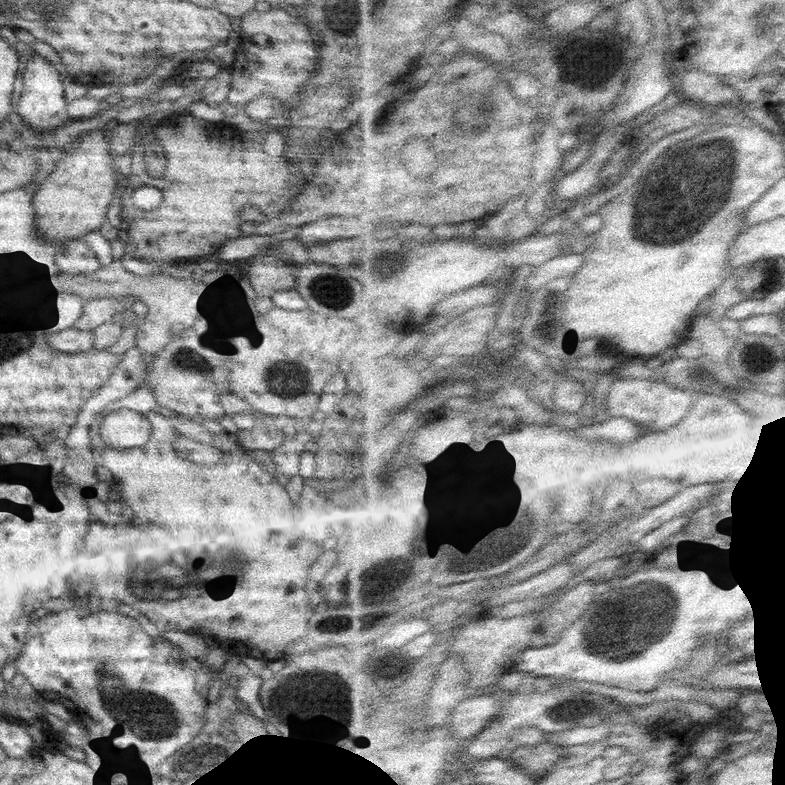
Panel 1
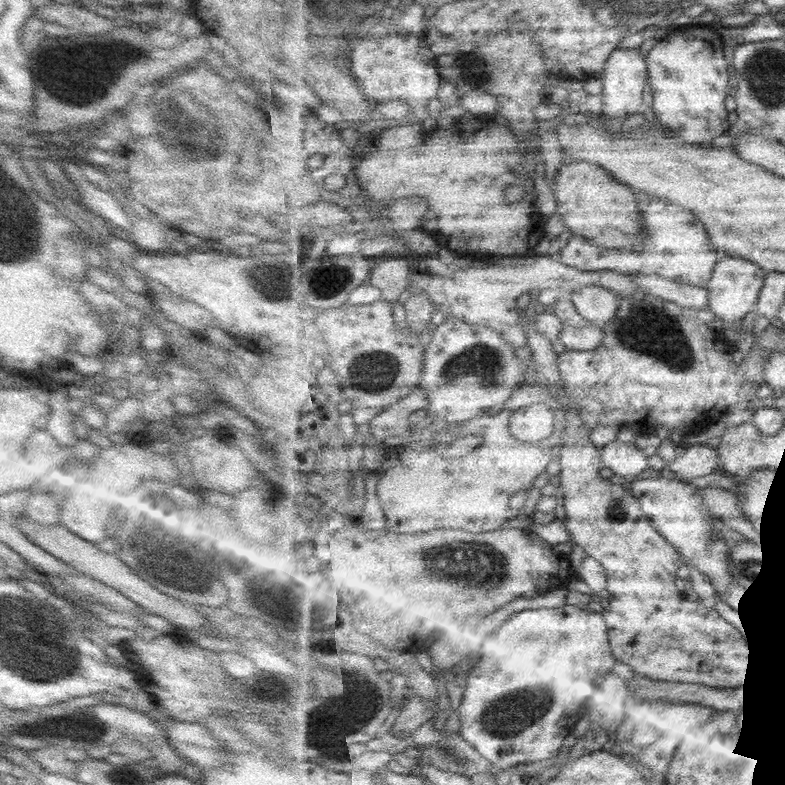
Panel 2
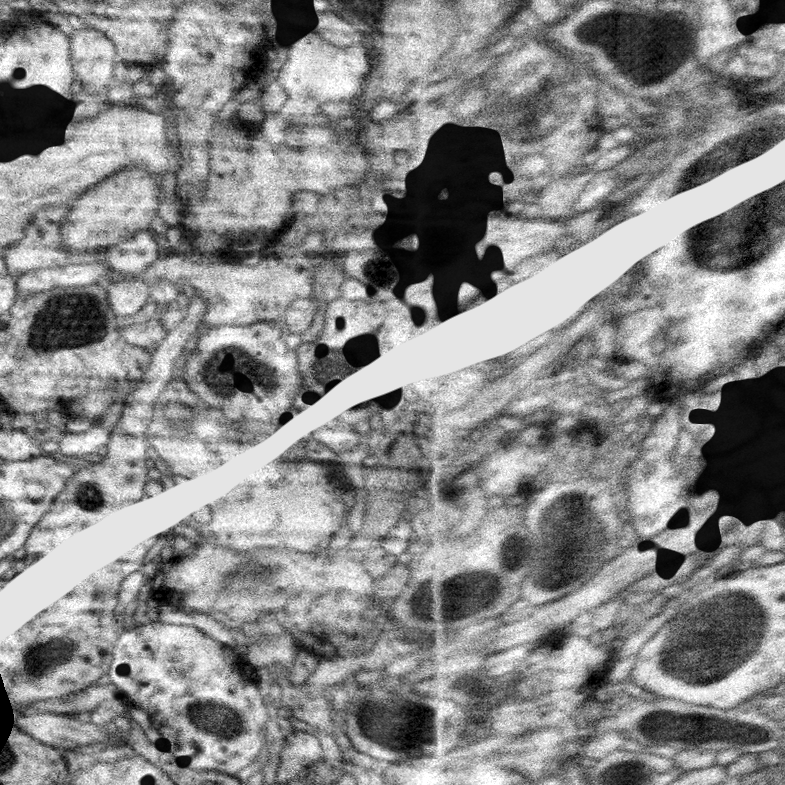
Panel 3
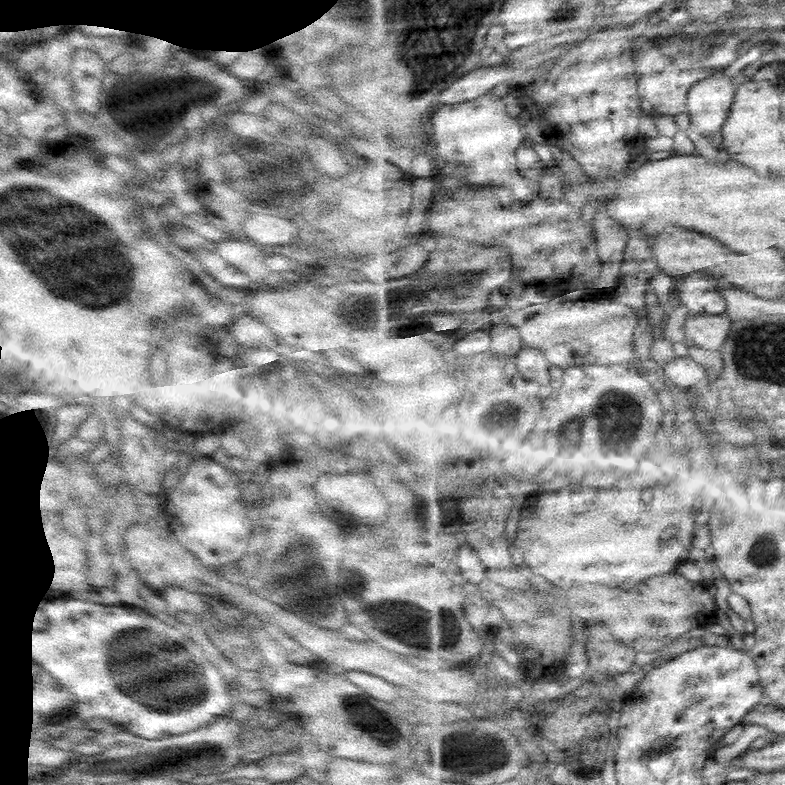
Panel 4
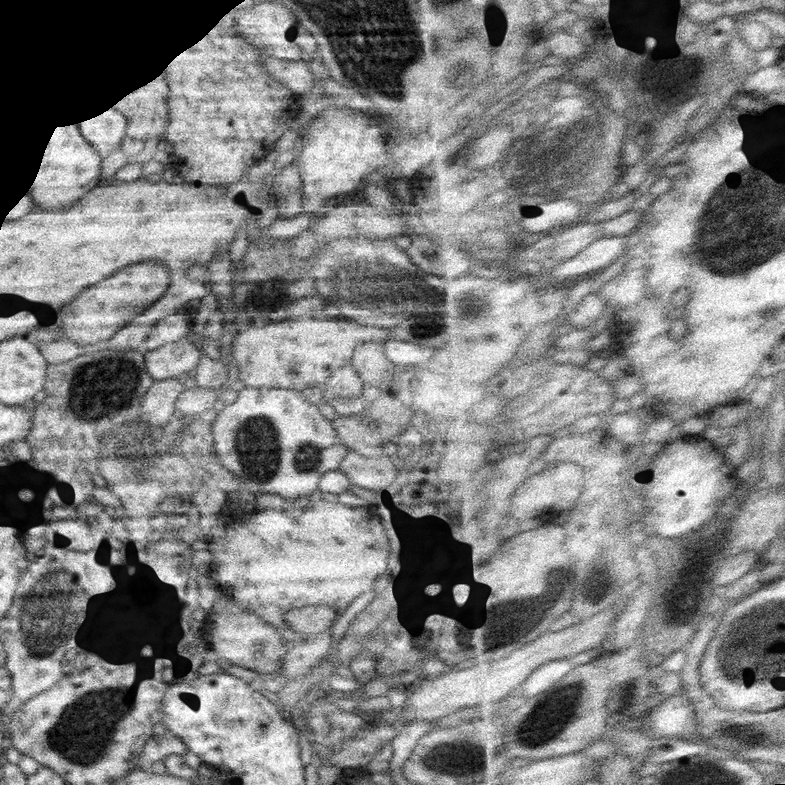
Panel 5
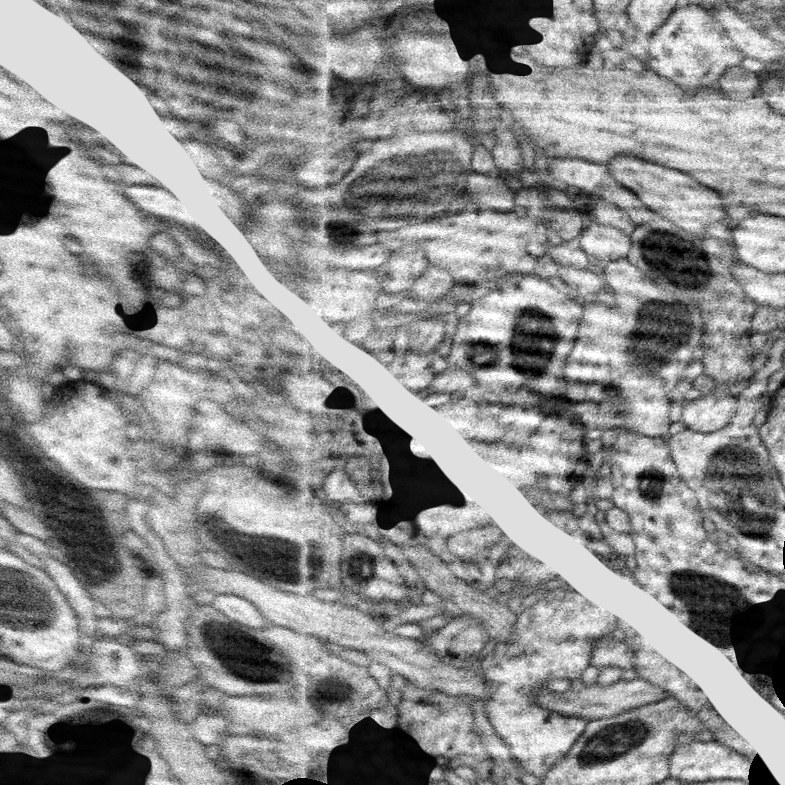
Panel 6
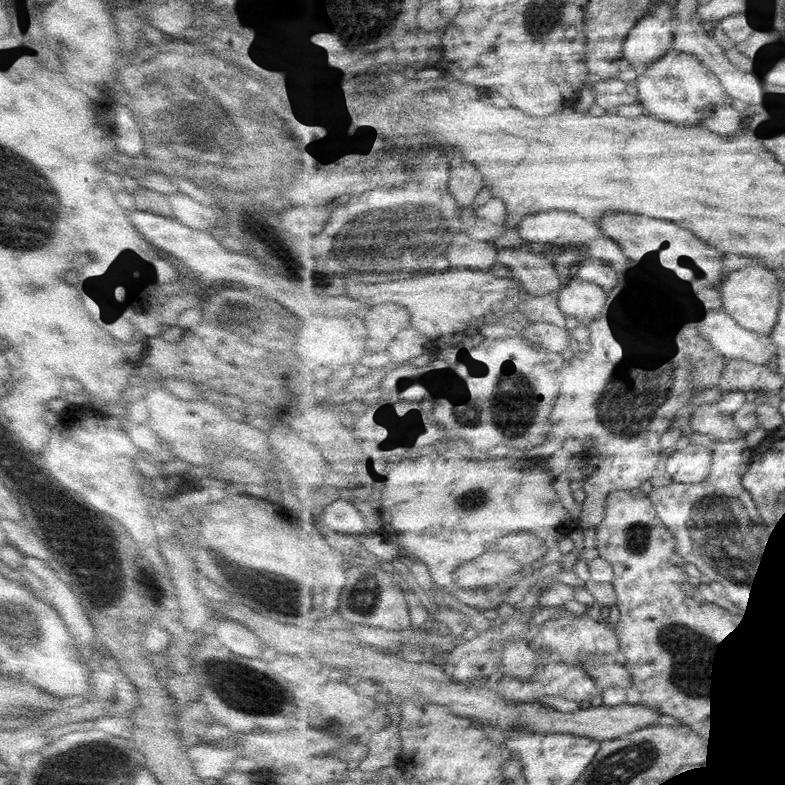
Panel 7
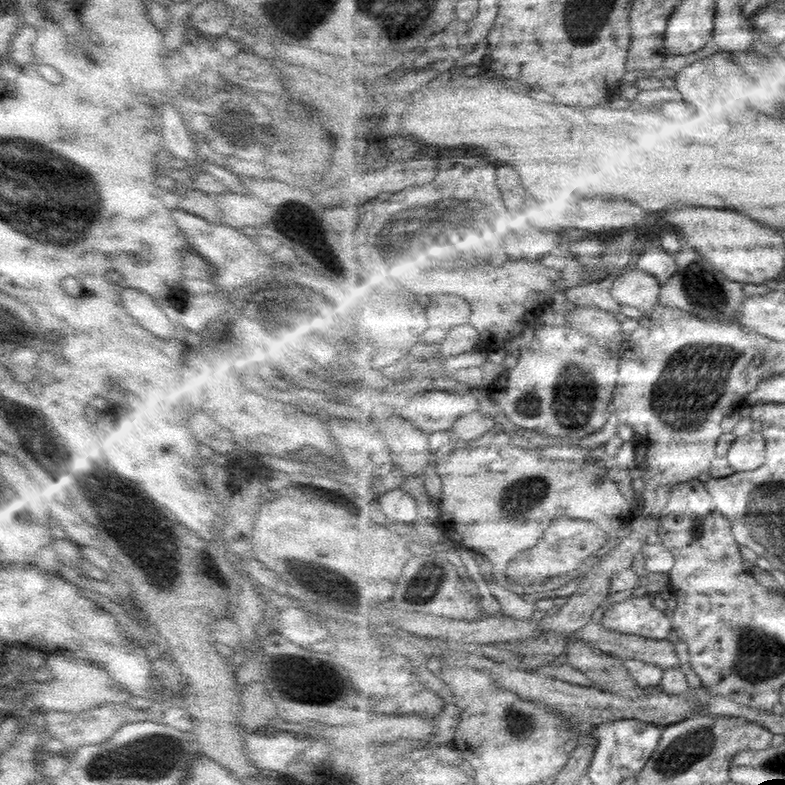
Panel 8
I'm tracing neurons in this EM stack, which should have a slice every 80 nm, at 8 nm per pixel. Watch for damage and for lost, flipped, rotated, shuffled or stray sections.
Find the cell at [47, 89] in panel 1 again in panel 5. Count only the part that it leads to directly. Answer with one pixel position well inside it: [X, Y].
[103, 128]

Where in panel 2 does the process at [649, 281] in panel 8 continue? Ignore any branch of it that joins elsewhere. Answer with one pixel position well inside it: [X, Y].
[600, 307]

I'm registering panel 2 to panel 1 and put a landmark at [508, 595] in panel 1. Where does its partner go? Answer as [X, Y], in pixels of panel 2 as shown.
[151, 614]

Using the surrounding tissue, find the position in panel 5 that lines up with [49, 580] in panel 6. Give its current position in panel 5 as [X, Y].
[728, 624]

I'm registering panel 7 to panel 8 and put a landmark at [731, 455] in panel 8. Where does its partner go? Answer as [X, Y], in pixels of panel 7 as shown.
[673, 467]

